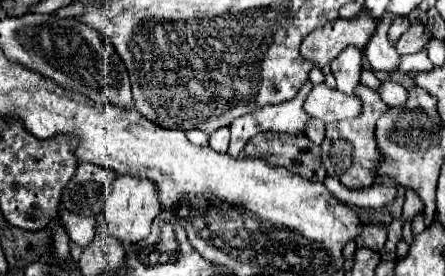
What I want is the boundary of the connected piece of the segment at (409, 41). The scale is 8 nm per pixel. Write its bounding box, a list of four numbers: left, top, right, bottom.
[395,26,429,54]

